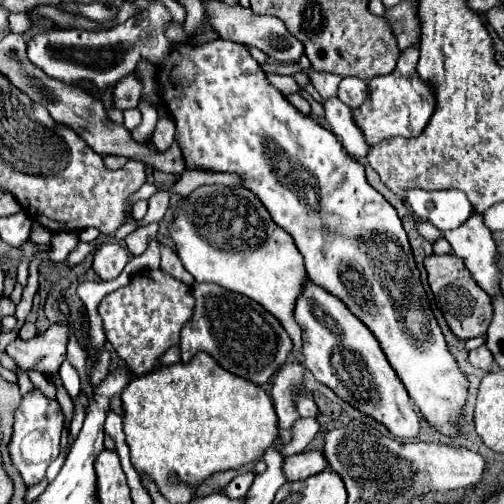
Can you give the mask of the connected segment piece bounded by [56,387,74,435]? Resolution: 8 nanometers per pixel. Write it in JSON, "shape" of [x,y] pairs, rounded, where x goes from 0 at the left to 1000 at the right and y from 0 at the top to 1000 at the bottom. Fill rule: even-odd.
{"shape":[[[127,768],[111,780],[111,792],[115,792],[115,800],[119,800],[123,815],[127,815],[127,851],[131,851],[131,859],[139,863],[139,835],[143,835],[143,827],[147,827],[147,800],[143,800],[143,792],[139,792],[139,784],[131,780]]]}

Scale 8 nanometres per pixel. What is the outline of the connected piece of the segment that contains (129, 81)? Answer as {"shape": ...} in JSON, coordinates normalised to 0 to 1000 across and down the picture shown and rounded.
{"shape":[[[270,145],[250,149],[246,157],[238,157],[226,173],[226,192],[230,192],[230,212],[234,216],[262,216],[274,208],[278,188],[282,188],[282,161]]]}

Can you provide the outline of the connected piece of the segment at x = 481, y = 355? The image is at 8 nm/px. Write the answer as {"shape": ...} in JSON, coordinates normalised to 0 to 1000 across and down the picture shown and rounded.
{"shape":[[[956,685],[940,696],[933,696],[929,704],[929,720],[944,732],[956,732],[956,736],[972,736],[976,724],[980,724],[980,708],[976,708],[976,696],[968,692],[968,685]]]}

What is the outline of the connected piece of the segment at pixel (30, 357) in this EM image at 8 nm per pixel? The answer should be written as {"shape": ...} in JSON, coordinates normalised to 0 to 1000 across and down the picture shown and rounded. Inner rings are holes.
{"shape":[[[103,641],[91,661],[79,661],[60,677],[44,677],[40,669],[32,669],[12,688],[12,700],[48,736],[71,732],[87,744],[111,744],[119,720],[131,712],[135,673],[139,673],[135,641]]]}

